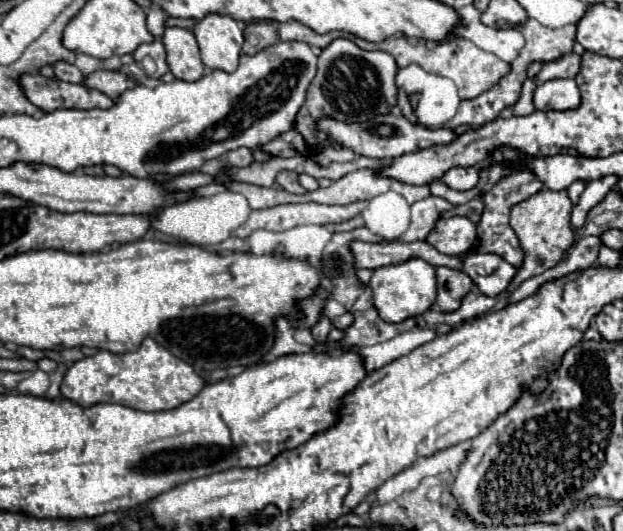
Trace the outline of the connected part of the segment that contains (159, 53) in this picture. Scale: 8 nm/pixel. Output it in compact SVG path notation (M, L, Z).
M159 38L153 40L153 42L149 42L149 44L141 44L141 46L133 52L133 56L135 56L137 66L141 66L141 62L143 62L145 56L153 58L157 70L155 70L155 74L153 74L151 78L161 78L161 76L165 76L165 74L169 72L169 66L167 66L167 62L165 62L165 46L163 46L163 42L161 42Z

